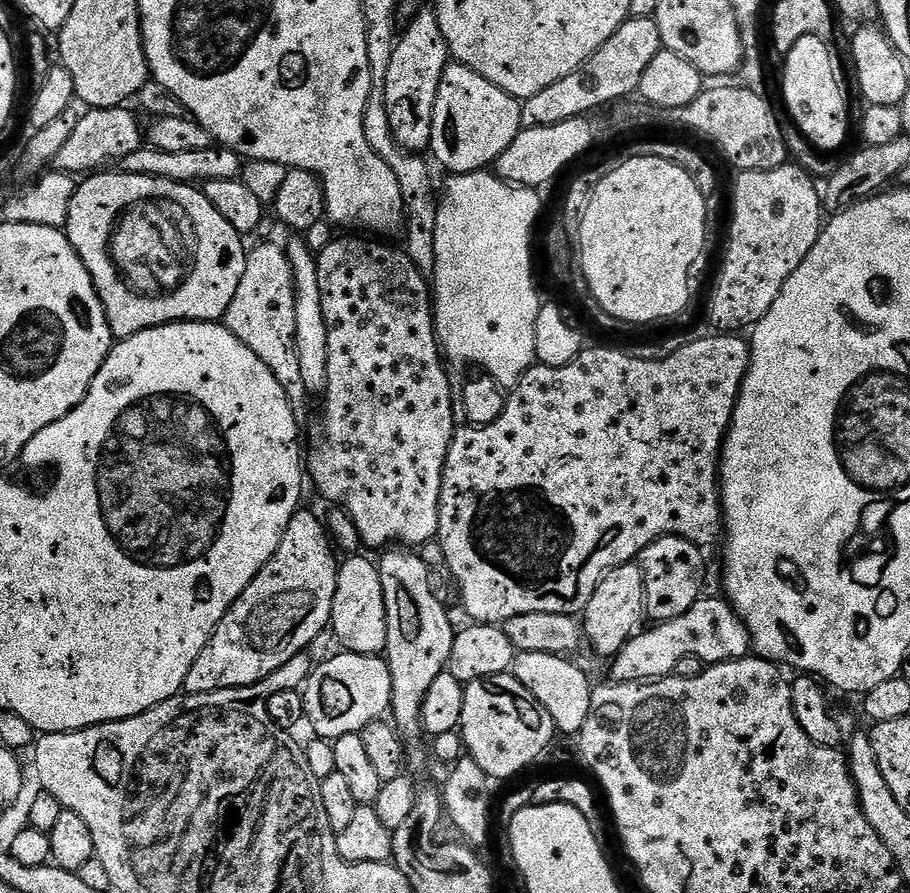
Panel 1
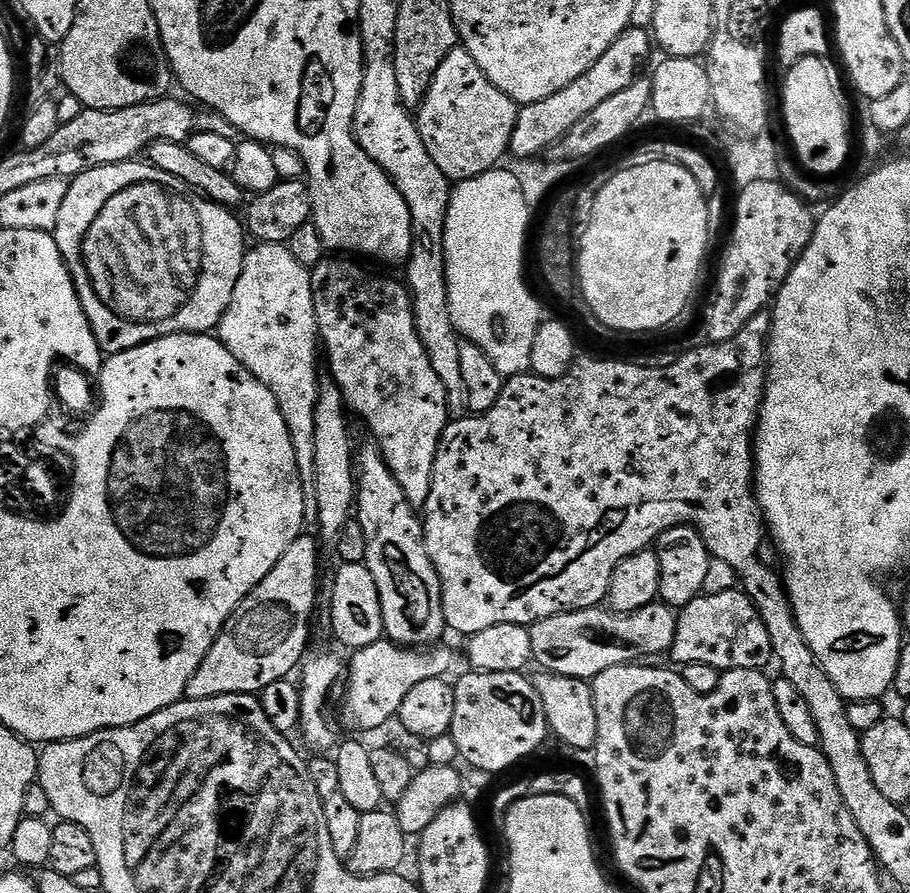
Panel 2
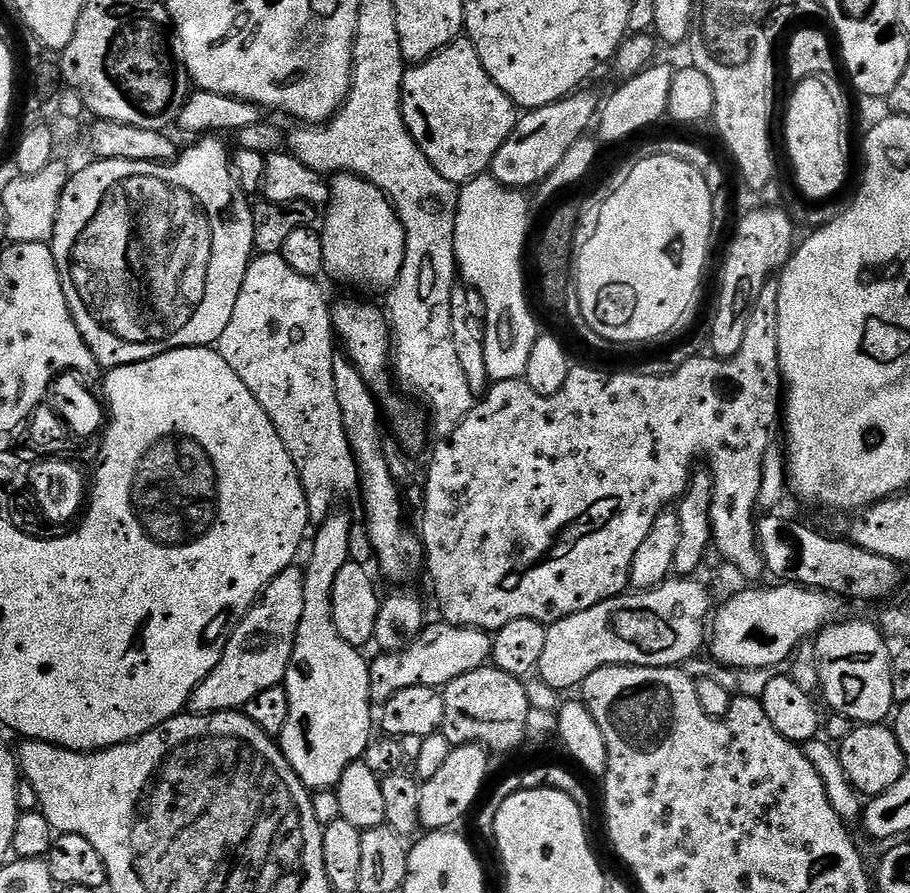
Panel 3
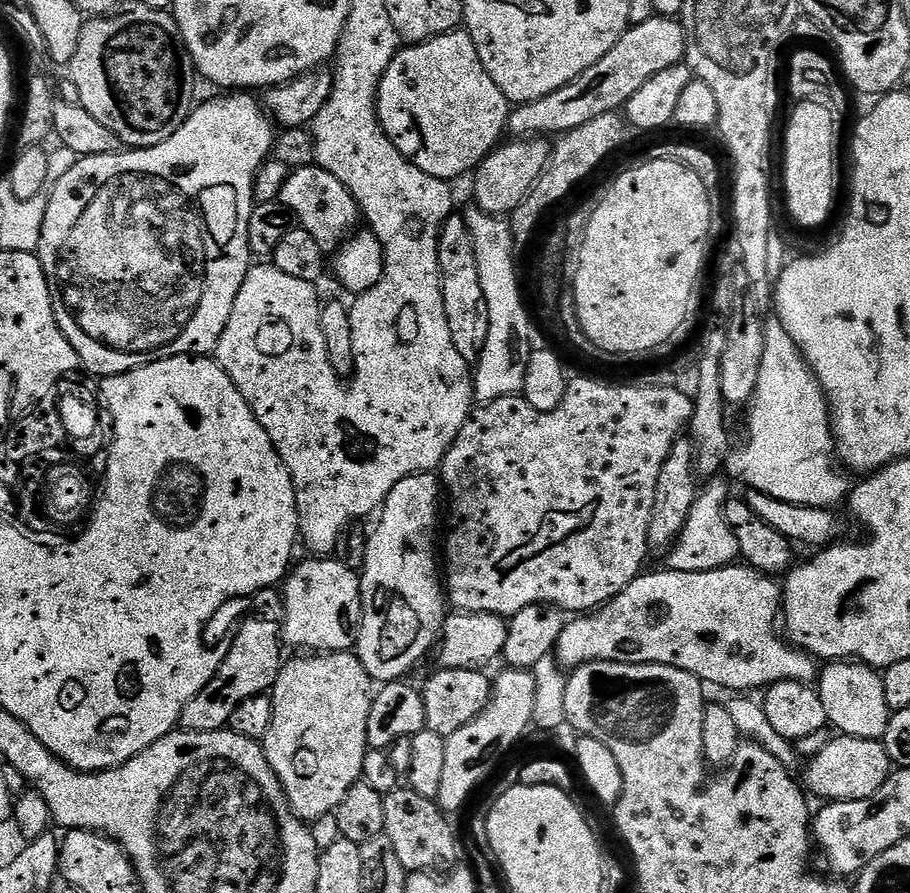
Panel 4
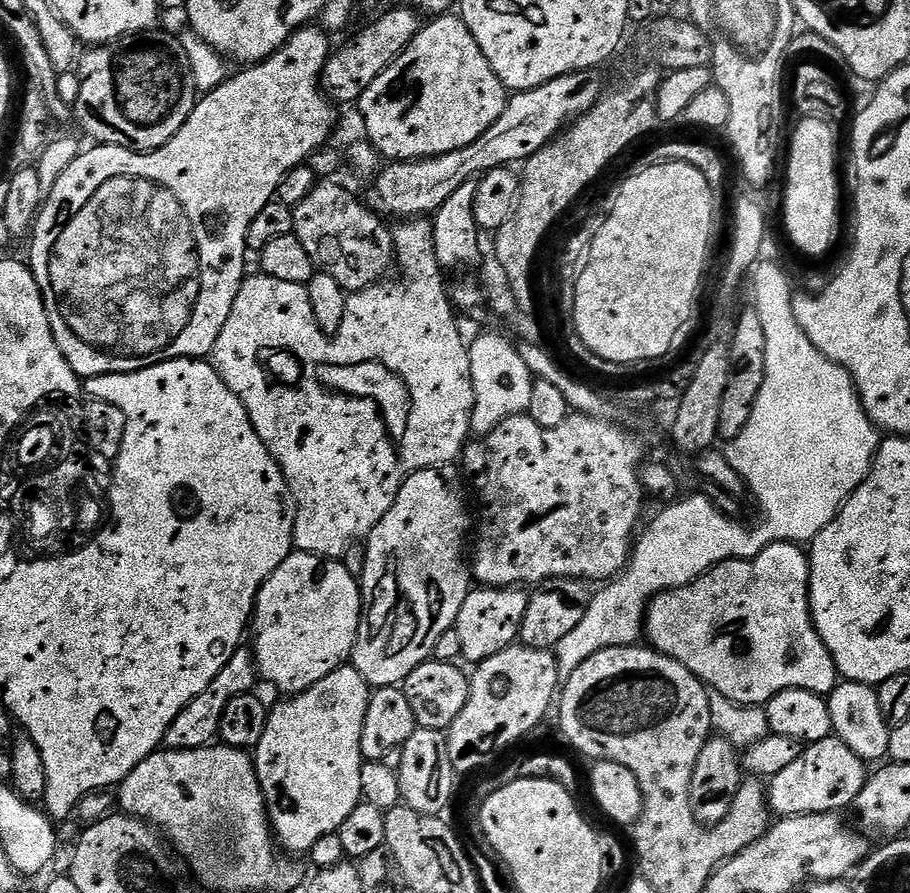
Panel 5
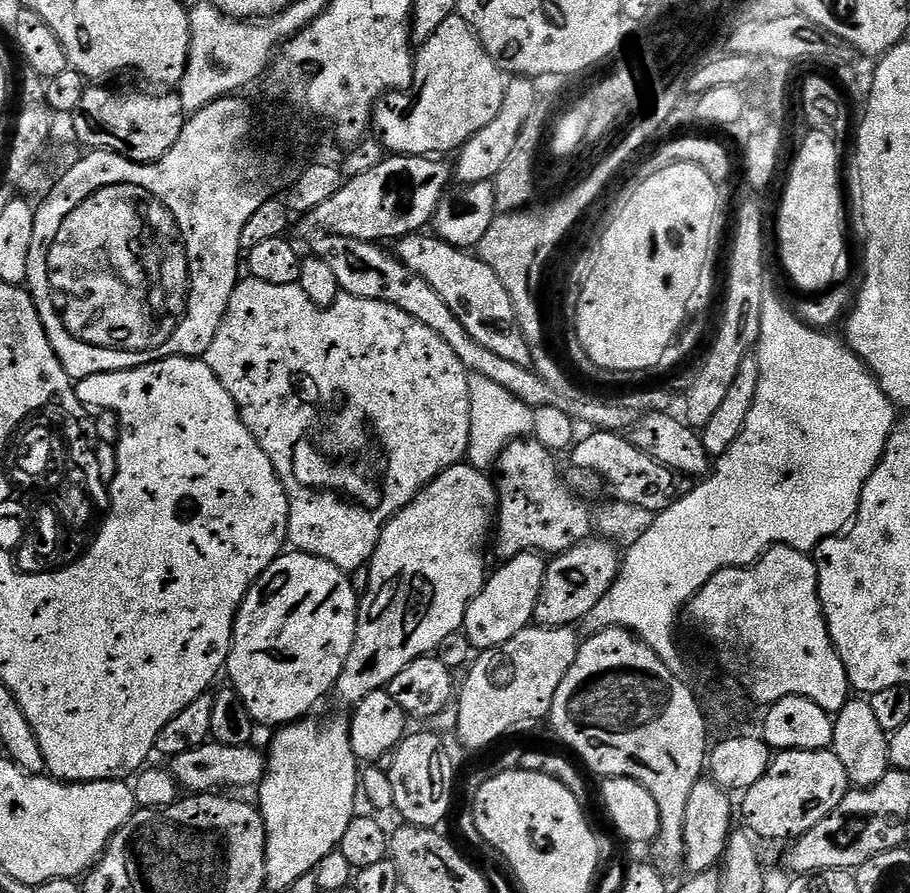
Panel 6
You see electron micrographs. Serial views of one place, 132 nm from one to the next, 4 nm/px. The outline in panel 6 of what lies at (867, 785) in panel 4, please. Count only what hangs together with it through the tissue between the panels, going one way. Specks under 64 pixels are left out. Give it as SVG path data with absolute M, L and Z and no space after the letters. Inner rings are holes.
M831 750L777 751L762 778L743 793L744 820L748 823L747 831L761 841L763 841L762 839L795 841L796 837L814 830L814 826L818 826L818 822L822 822L822 818L831 814L838 806L838 802L842 802L842 798L846 798L849 790L846 766L842 766L842 762L837 758L835 752Z

